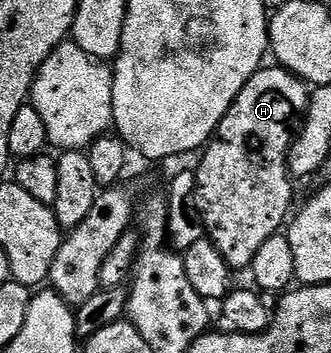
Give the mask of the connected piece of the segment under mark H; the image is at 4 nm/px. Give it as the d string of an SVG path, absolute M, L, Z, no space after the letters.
M265 65L254 76L250 76L242 92L238 92L234 104L199 155L200 167L195 167L194 170L198 212L202 216L206 237L214 244L214 248L218 248L224 263L234 272L247 271L258 248L262 248L262 244L266 244L270 236L281 233L293 213L294 179L288 172L288 149L292 146L293 137L304 115L308 113L309 93L308 83L283 66Z

